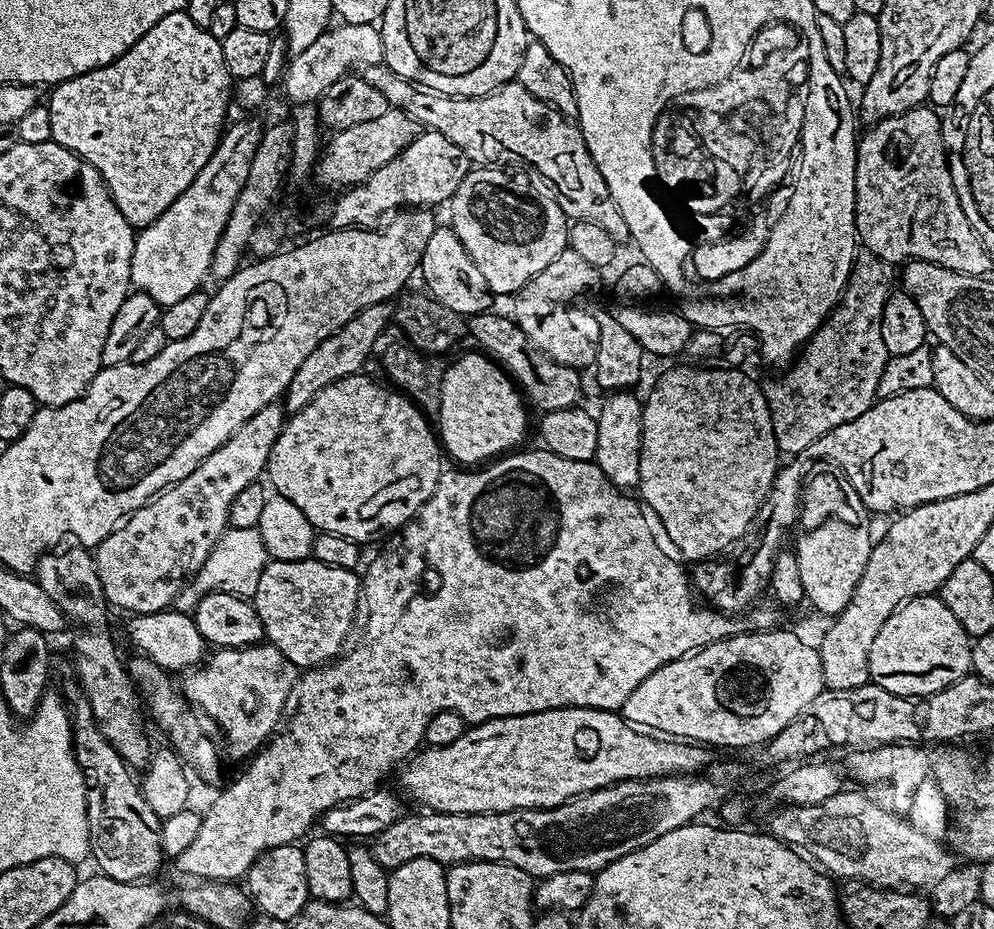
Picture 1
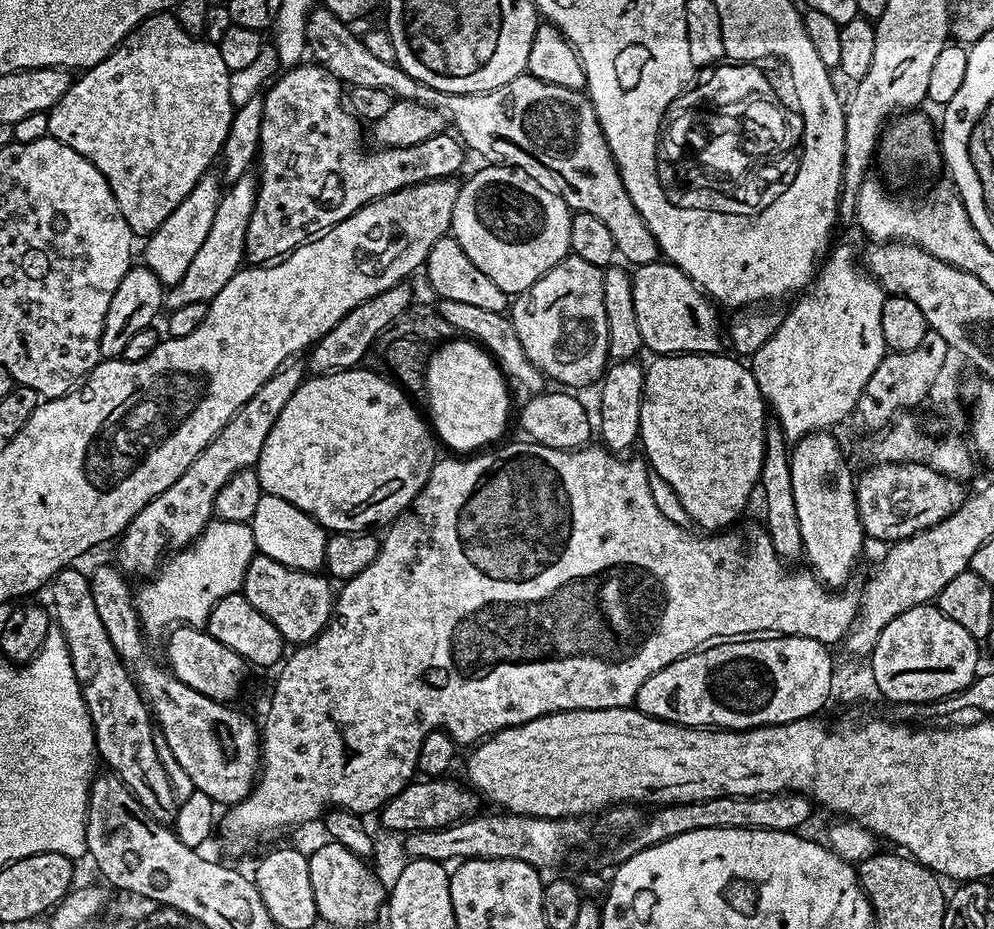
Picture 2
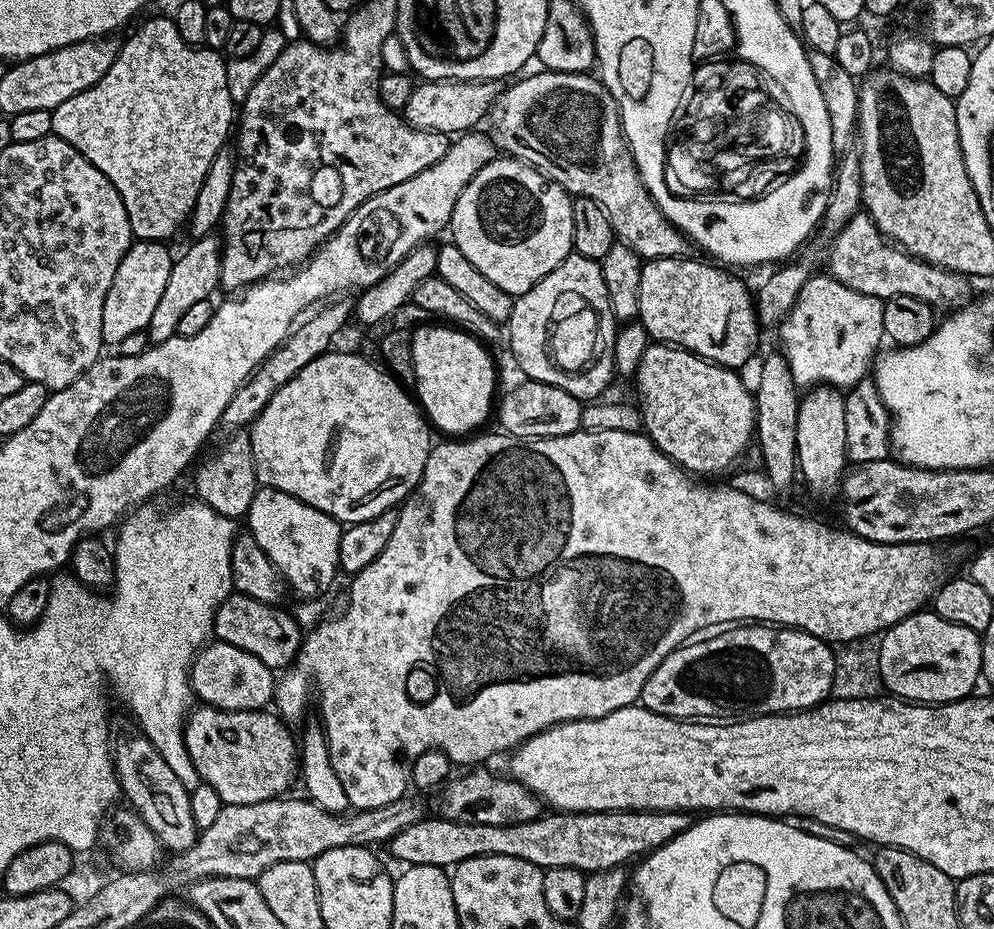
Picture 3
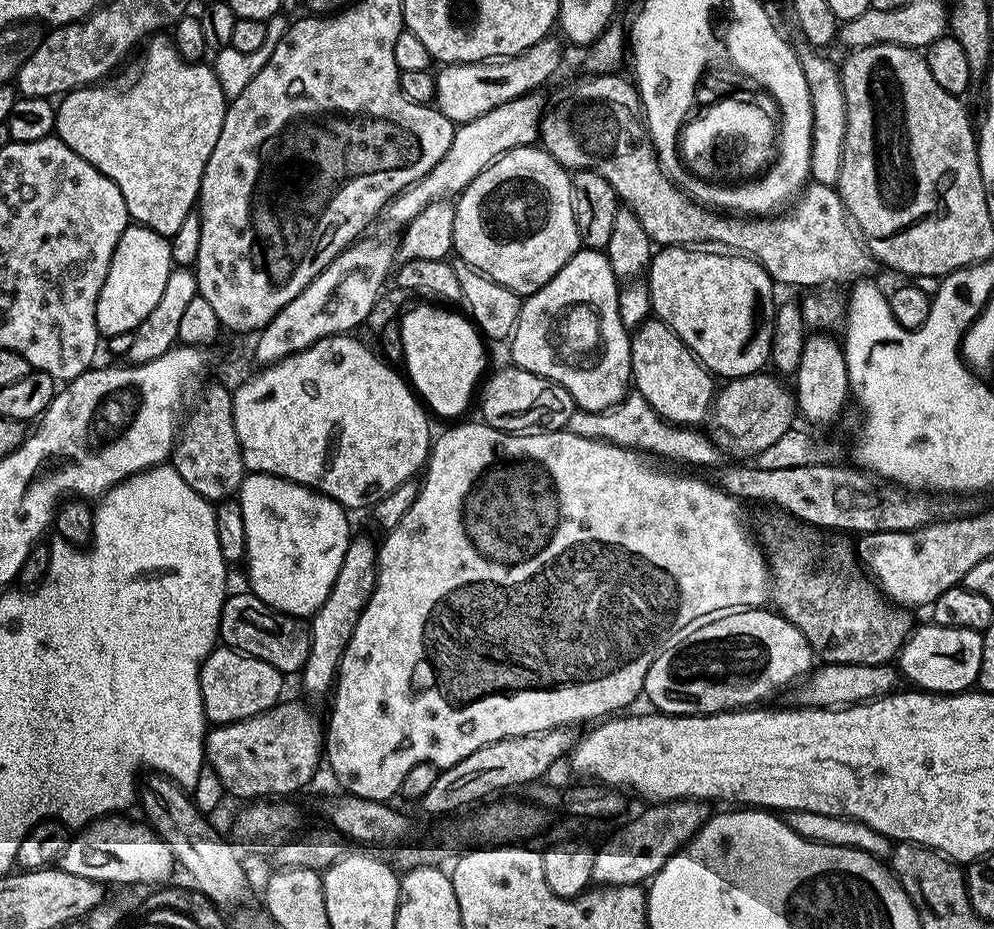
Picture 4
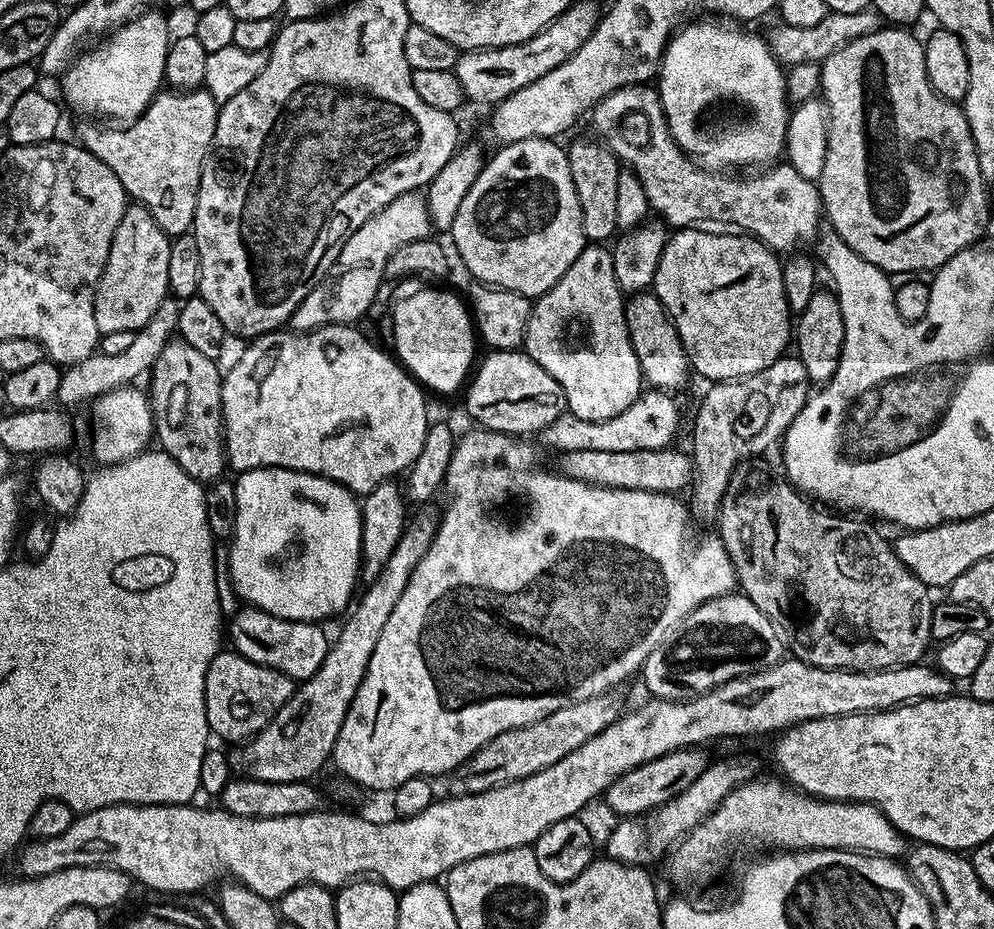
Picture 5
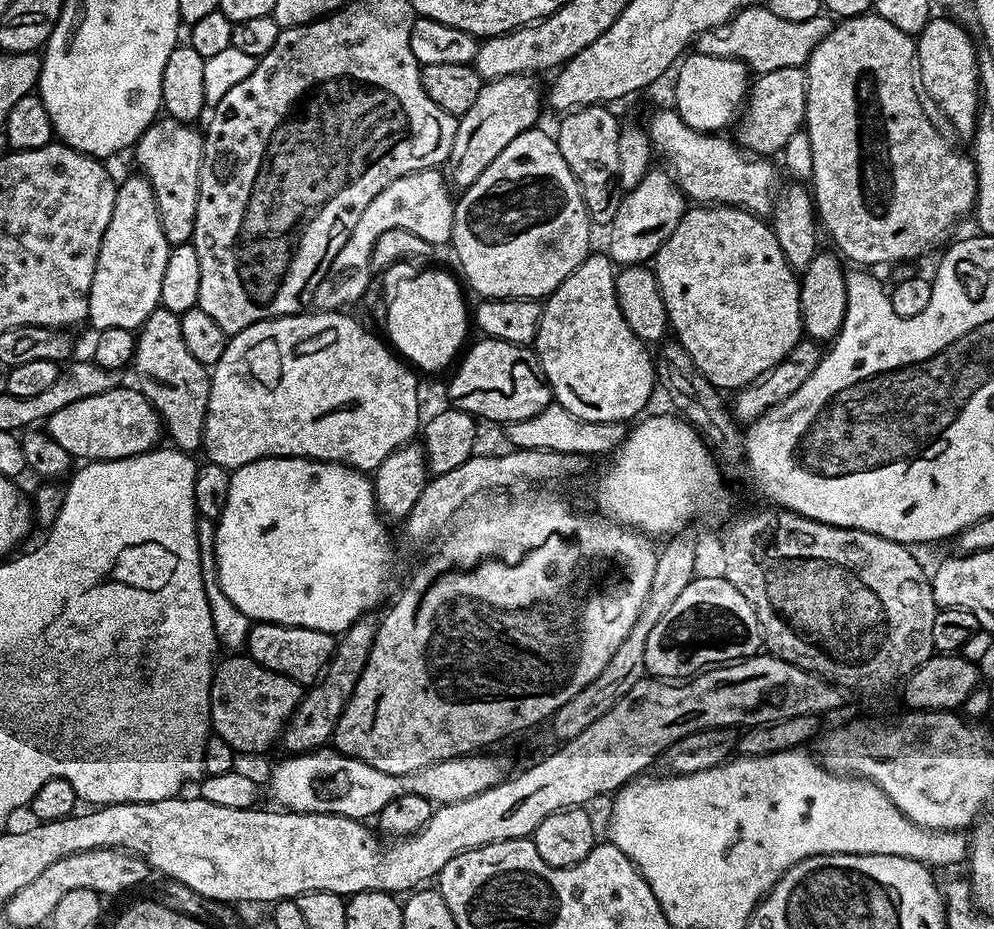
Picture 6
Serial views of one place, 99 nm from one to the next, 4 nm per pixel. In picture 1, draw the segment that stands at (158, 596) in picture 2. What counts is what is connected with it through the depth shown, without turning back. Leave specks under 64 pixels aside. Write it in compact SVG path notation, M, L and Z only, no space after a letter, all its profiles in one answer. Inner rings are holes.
M259 527L228 528L218 538L214 550L210 550L210 558L206 558L202 570L198 570L198 574L180 591L175 607L180 610L195 609L196 603L208 592L225 592L231 596L245 598L255 597L258 578L262 578L262 570L268 565L269 559Z

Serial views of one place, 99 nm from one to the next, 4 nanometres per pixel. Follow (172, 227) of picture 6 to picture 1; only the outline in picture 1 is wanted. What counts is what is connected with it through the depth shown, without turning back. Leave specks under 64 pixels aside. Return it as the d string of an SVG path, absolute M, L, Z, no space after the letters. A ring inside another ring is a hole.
M187 11L166 14L166 18L150 26L150 30L146 30L146 34L142 34L142 38L138 38L138 42L134 42L134 46L130 46L130 50L126 50L126 54L122 54L114 62L70 78L51 89L52 97L47 97L46 103L50 110L52 141L70 150L75 156L81 156L87 164L94 166L94 170L98 170L118 210L122 210L122 218L126 218L126 222L130 222L133 229L139 230L154 223L180 197L182 190L186 190L186 186L190 186L190 182L198 178L198 170L202 170L202 166L210 162L210 154L214 154L226 127L224 115L227 114L228 108L230 109L230 93L233 91L233 85L232 75L226 70L226 62L222 59L220 41L215 40L207 28L194 26L194 22L190 22Z

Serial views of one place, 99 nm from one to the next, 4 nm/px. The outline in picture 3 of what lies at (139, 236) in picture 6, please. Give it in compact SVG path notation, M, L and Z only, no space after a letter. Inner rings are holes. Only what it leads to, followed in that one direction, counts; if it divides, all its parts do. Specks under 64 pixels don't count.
M136 240L126 250L122 262L118 262L118 274L114 274L114 282L110 282L110 290L102 306L102 339L105 345L114 346L129 334L147 329L150 318L154 318L158 301L162 298L162 290L166 290L166 282L170 279L174 256L168 253L168 247L167 243L158 240Z

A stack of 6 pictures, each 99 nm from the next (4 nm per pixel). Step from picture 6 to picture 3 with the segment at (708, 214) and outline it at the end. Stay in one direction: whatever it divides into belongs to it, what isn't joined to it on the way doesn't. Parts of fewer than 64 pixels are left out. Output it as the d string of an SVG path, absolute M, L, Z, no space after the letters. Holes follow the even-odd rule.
M671 256L643 265L642 286L638 286L639 323L653 341L675 344L724 368L743 369L743 364L755 354L762 332L753 293L748 293L747 286L731 276L736 275L731 271L692 259Z

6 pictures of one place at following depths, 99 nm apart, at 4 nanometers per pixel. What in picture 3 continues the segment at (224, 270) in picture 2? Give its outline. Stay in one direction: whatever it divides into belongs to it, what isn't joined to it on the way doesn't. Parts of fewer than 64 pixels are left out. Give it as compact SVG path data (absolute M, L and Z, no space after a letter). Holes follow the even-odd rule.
M211 235L192 240L189 245L181 256L177 255L173 259L166 290L162 290L162 298L154 310L154 318L150 318L148 323L146 331L152 344L161 344L177 335L178 322L185 316L185 311L197 302L209 299L212 296L211 292L220 284L221 241L215 235Z

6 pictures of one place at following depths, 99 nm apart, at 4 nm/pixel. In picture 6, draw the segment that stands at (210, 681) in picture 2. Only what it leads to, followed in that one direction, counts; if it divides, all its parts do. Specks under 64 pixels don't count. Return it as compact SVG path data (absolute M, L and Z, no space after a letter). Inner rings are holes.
M232 654L229 660L221 659L215 665L210 686L210 728L217 736L221 736L238 754L244 752L264 752L272 743L281 739L288 719L300 704L302 695L301 685L295 680L286 678L282 674L263 668L254 662L247 654Z

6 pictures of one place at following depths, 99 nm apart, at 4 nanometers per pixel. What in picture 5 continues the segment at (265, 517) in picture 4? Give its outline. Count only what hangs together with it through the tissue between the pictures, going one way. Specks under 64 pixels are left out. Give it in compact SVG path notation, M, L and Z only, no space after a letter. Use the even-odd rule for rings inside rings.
M255 468L249 472L239 473L235 477L234 483L238 498L238 510L236 511L236 525L230 537L232 549L228 552L228 576L232 579L230 587L237 597L245 605L261 608L278 618L286 618L287 620L325 622L324 620L338 615L340 611L343 613L353 603L354 594L352 598L352 591L355 590L356 586L358 587L360 573L362 526L360 525L360 504L357 497L336 480L331 480L315 472L299 472L289 468Z

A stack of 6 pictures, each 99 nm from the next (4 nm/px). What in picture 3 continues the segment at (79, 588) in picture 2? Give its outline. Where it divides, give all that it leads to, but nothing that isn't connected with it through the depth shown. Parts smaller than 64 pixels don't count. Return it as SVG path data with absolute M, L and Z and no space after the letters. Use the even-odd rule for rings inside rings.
M143 731L124 732L115 737L112 750L112 764L116 767L116 781L120 783L123 799L150 826L161 845L168 850L186 850L198 835L194 818L190 814L190 789L182 786L170 770L170 765L162 758L162 754L149 742Z

